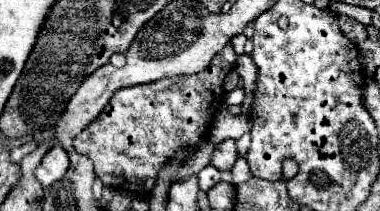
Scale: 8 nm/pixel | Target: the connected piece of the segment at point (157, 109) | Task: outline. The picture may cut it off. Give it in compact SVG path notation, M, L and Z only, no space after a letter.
M227 43L223 51L213 57L209 69L195 77L197 83L191 87L181 79L163 79L119 89L95 121L73 139L75 151L93 161L95 173L105 187L149 195L163 165L175 159L179 149L199 147L207 137L213 117L225 101L223 79L235 61L237 53L233 45Z

